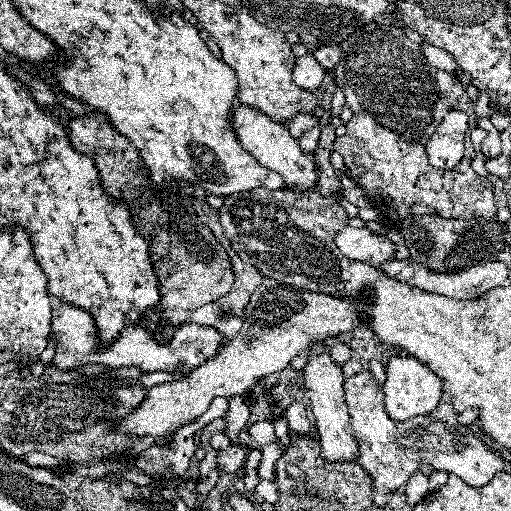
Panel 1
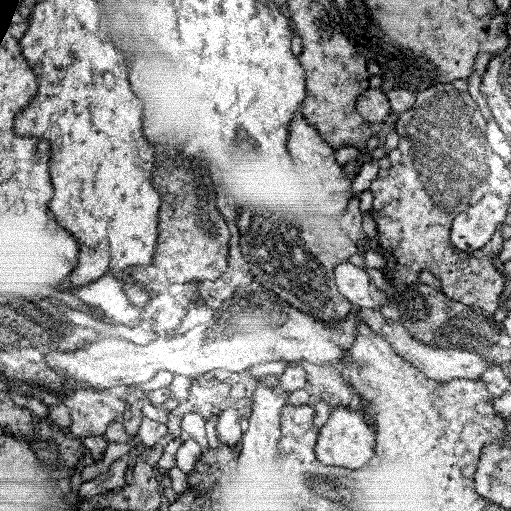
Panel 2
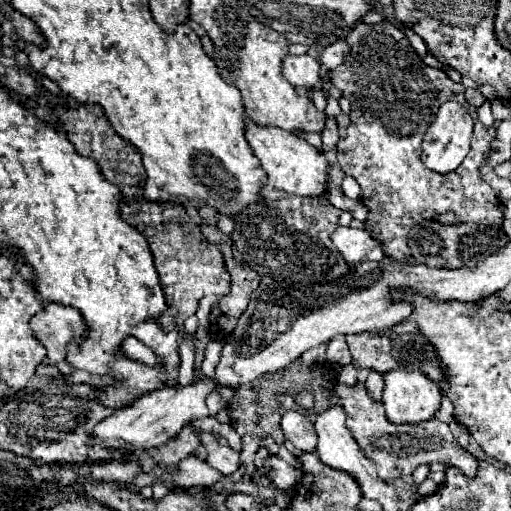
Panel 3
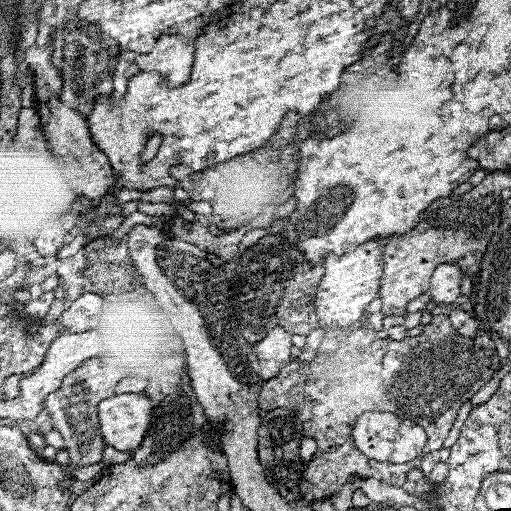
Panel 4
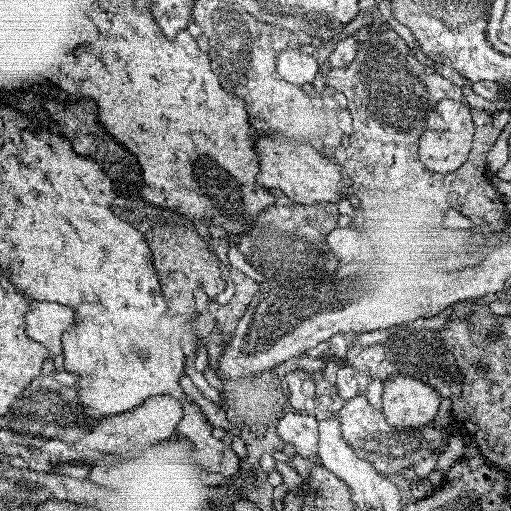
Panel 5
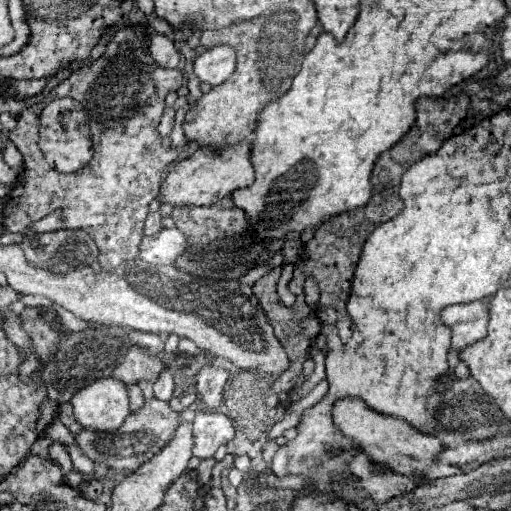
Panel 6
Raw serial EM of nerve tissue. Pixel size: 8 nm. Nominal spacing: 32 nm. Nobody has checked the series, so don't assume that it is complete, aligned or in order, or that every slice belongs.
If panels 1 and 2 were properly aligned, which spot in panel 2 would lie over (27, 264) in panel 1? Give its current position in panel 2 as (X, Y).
(42, 175)

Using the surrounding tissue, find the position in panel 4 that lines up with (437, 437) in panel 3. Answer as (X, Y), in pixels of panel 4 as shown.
(89, 451)

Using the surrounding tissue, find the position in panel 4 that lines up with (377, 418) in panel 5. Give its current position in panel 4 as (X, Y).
(103, 390)

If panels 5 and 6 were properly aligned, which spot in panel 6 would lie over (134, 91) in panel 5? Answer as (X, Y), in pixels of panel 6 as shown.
(376, 91)

